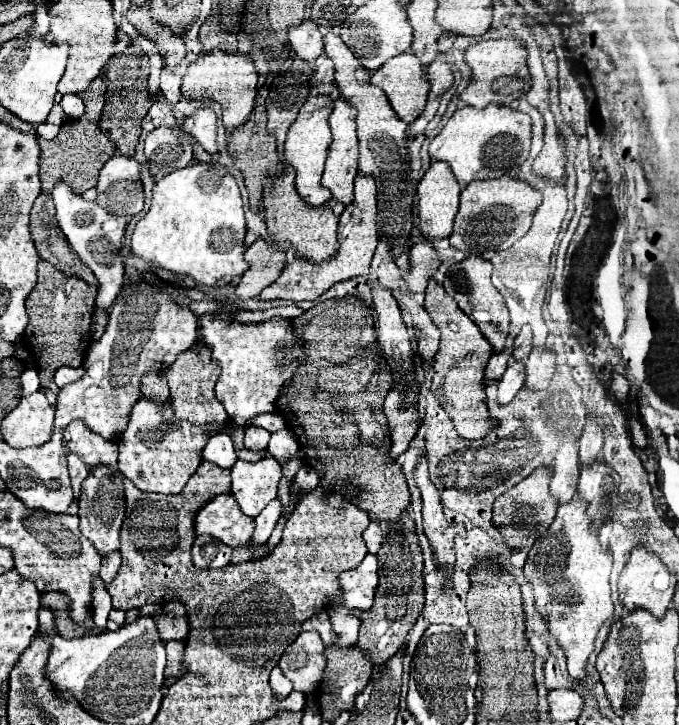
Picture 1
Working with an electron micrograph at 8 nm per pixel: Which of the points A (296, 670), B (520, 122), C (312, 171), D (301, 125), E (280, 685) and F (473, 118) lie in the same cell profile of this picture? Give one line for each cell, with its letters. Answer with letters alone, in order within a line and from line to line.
A
B F
C D
E

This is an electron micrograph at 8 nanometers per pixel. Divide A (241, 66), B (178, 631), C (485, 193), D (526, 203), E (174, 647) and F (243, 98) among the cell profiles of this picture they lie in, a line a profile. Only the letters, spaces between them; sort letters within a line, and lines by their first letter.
A F
B
C D
E

